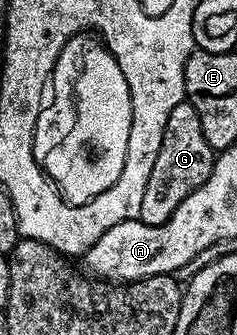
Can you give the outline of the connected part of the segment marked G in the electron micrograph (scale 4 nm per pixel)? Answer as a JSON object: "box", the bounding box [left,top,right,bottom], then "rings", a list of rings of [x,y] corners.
{"box":[139,101,215,225],"rings":[[[188,101],[175,105],[175,109],[171,109],[171,117],[167,117],[167,129],[163,129],[163,145],[159,145],[159,158],[155,160],[155,166],[151,168],[151,178],[147,180],[147,185],[143,189],[143,201],[139,204],[139,219],[143,225],[163,225],[171,217],[171,213],[175,213],[175,209],[179,209],[179,205],[183,205],[183,201],[187,197],[191,197],[191,193],[195,193],[195,189],[199,189],[207,181],[207,177],[211,177],[211,169],[215,152],[211,145],[207,145],[207,137],[203,137],[203,125],[199,125],[199,113],[193,108]]]}

